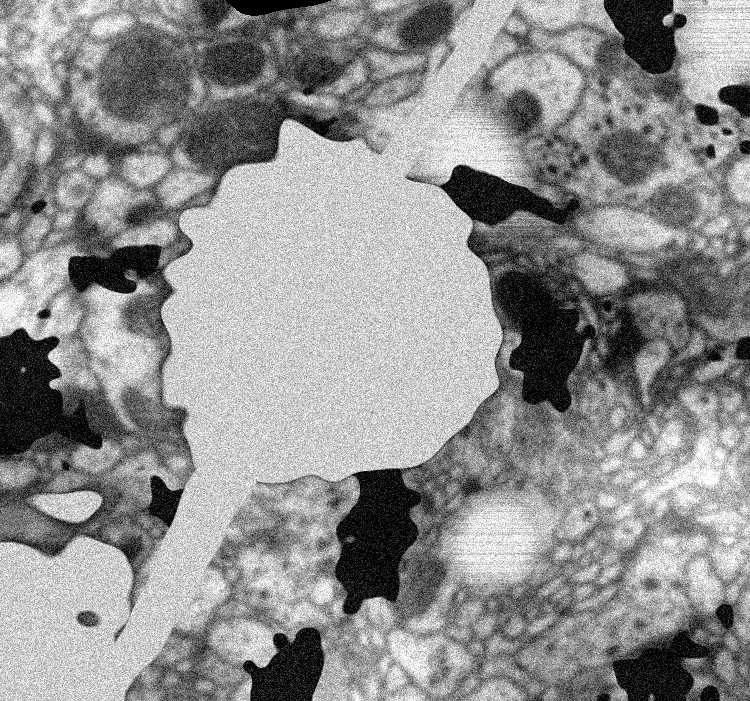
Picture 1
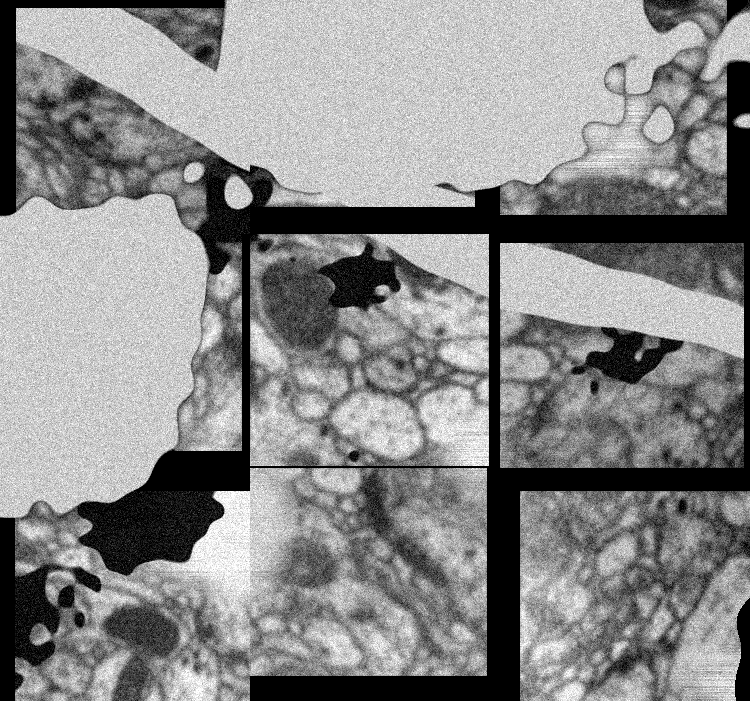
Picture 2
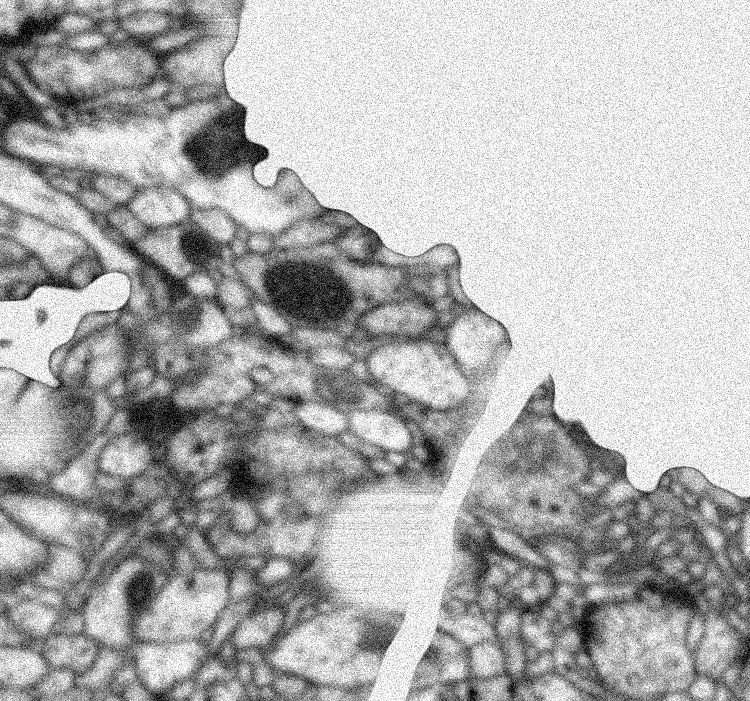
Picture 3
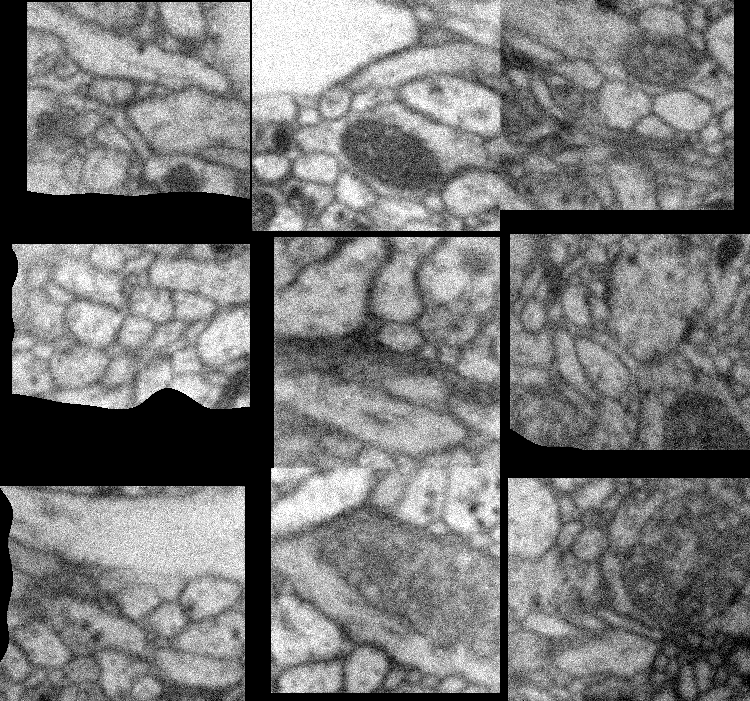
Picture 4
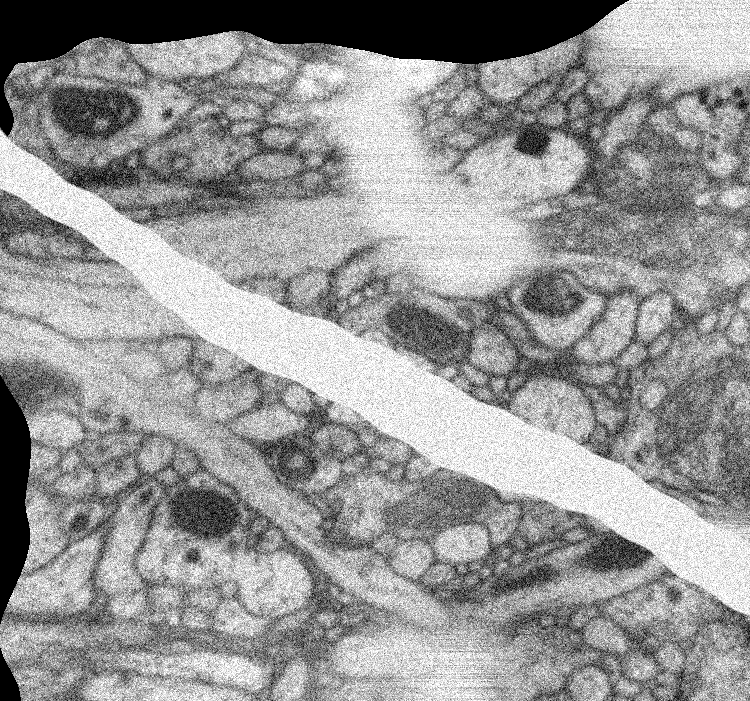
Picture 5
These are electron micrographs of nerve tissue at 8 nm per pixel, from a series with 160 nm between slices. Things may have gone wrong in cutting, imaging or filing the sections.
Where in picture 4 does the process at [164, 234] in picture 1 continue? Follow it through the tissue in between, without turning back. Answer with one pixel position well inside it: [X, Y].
[168, 619]

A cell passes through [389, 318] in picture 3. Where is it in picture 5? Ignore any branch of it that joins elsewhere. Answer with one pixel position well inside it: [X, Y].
[495, 353]

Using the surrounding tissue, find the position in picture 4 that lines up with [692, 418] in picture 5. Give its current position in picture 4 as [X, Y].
[664, 550]

